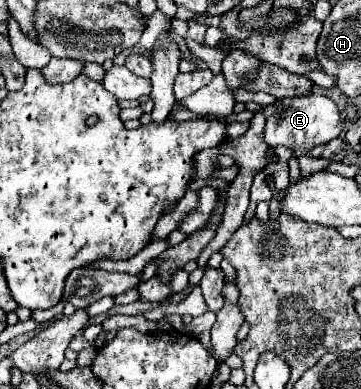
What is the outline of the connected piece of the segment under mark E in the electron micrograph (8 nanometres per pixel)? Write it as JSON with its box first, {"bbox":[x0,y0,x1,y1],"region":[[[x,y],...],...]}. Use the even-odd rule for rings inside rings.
{"bbox":[264,95,344,151],"region":[[[304,95],[304,97],[292,97],[292,99],[280,99],[276,105],[264,107],[266,113],[266,143],[270,147],[284,145],[292,151],[310,149],[322,143],[328,143],[342,135],[344,131],[344,119],[338,109],[338,105],[324,97],[324,95]]]}

